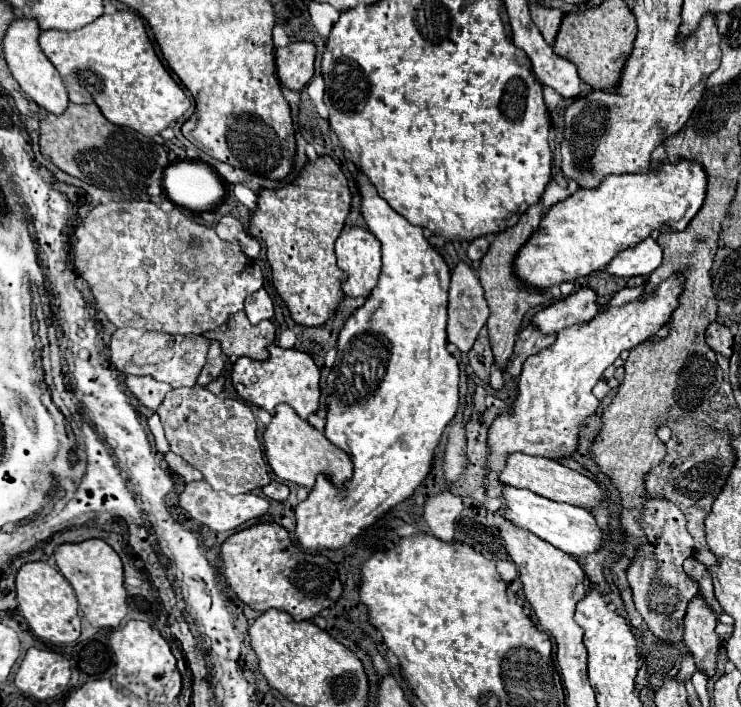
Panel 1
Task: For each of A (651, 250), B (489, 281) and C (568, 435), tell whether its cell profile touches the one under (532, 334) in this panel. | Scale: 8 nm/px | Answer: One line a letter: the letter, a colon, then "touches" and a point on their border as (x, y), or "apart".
A: apart
B: touches (512, 352)
C: touches (534, 354)

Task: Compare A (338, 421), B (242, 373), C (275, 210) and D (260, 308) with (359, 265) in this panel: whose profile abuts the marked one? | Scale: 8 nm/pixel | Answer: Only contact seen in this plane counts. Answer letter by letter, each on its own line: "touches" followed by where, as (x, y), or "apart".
A: touches (381, 259)
B: apart
C: touches (337, 263)
D: apart

